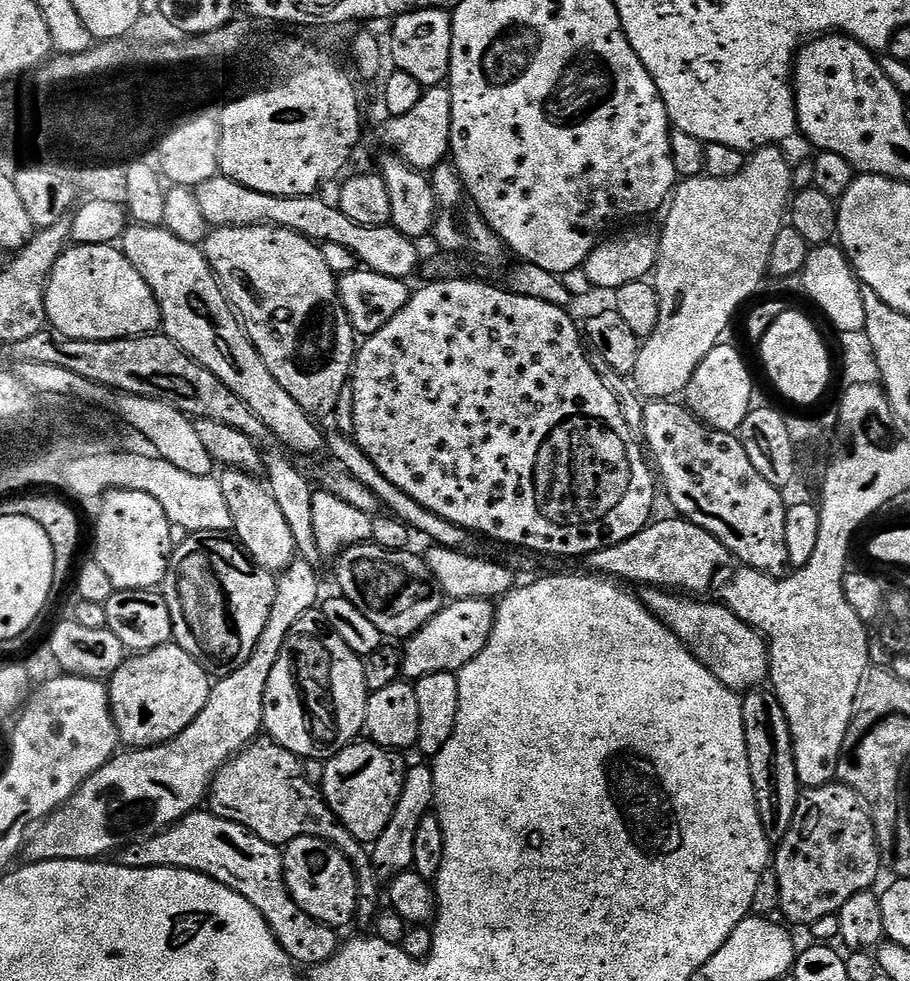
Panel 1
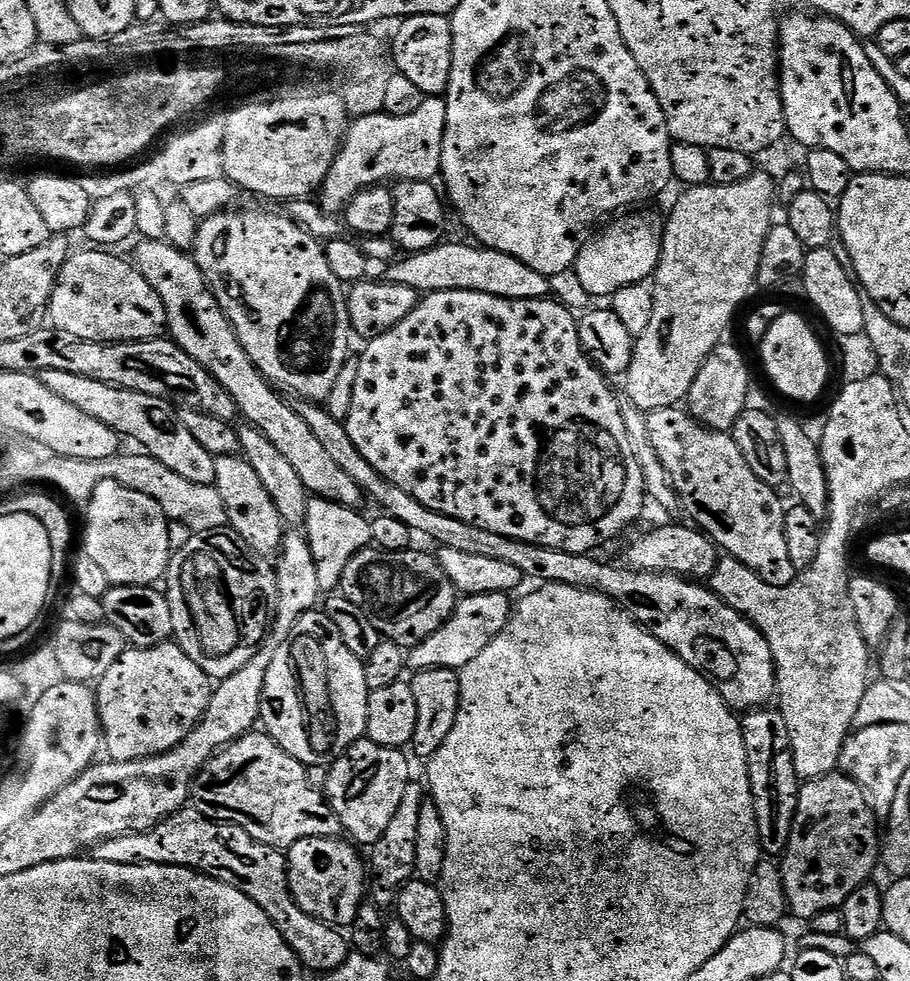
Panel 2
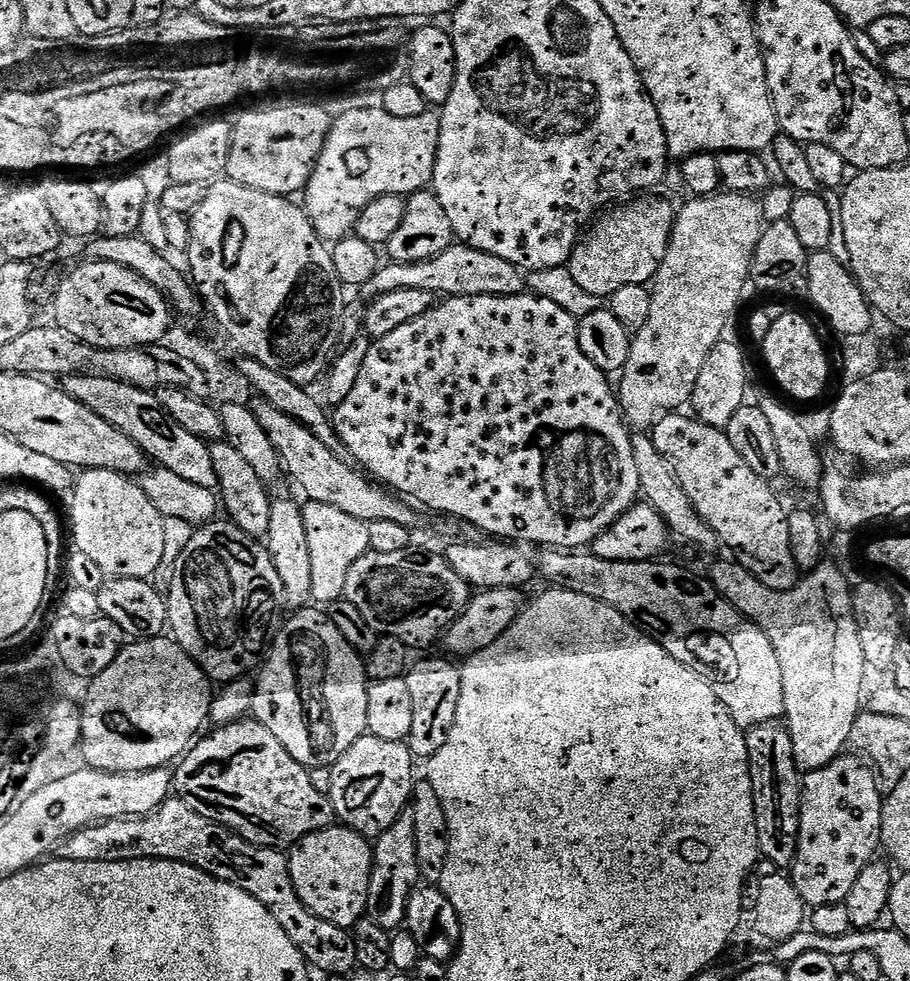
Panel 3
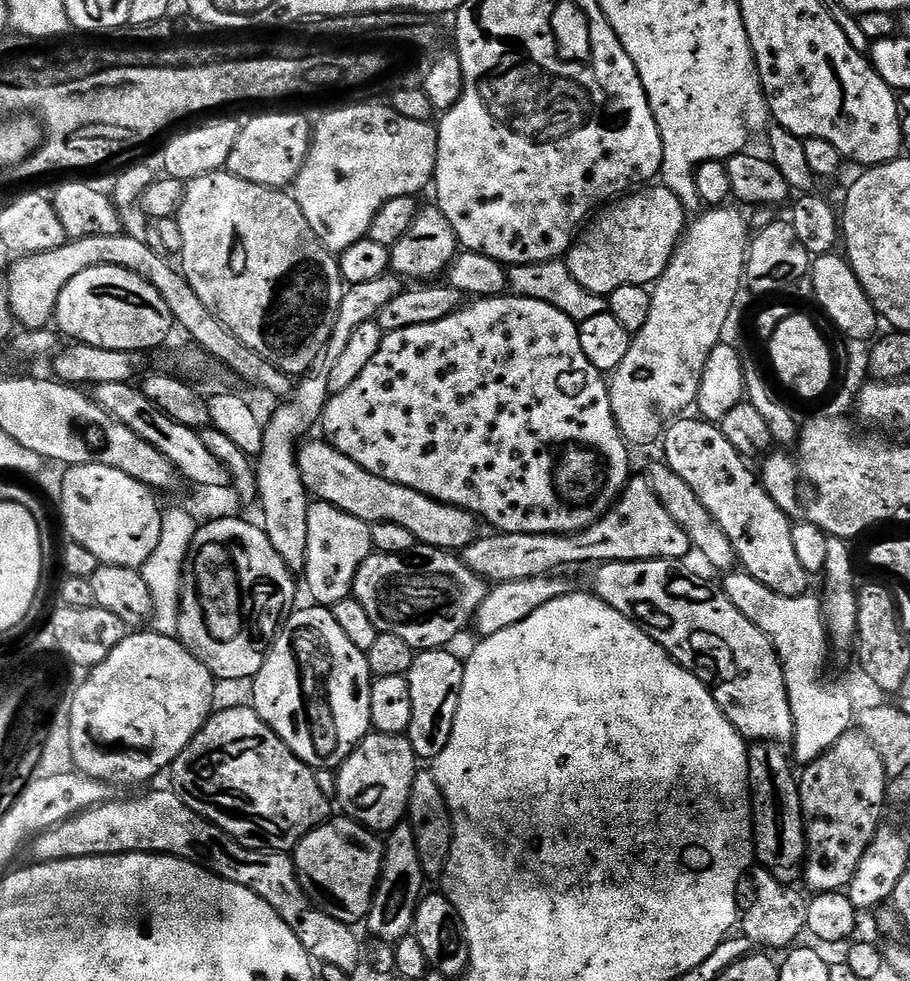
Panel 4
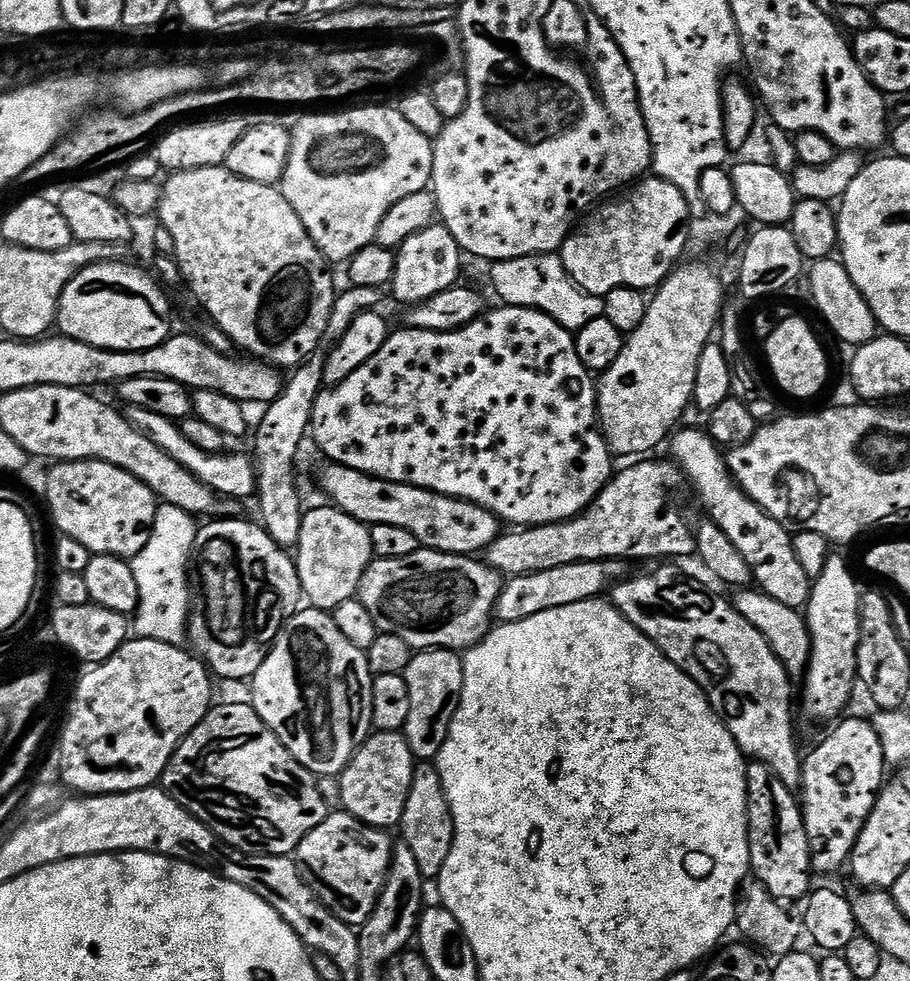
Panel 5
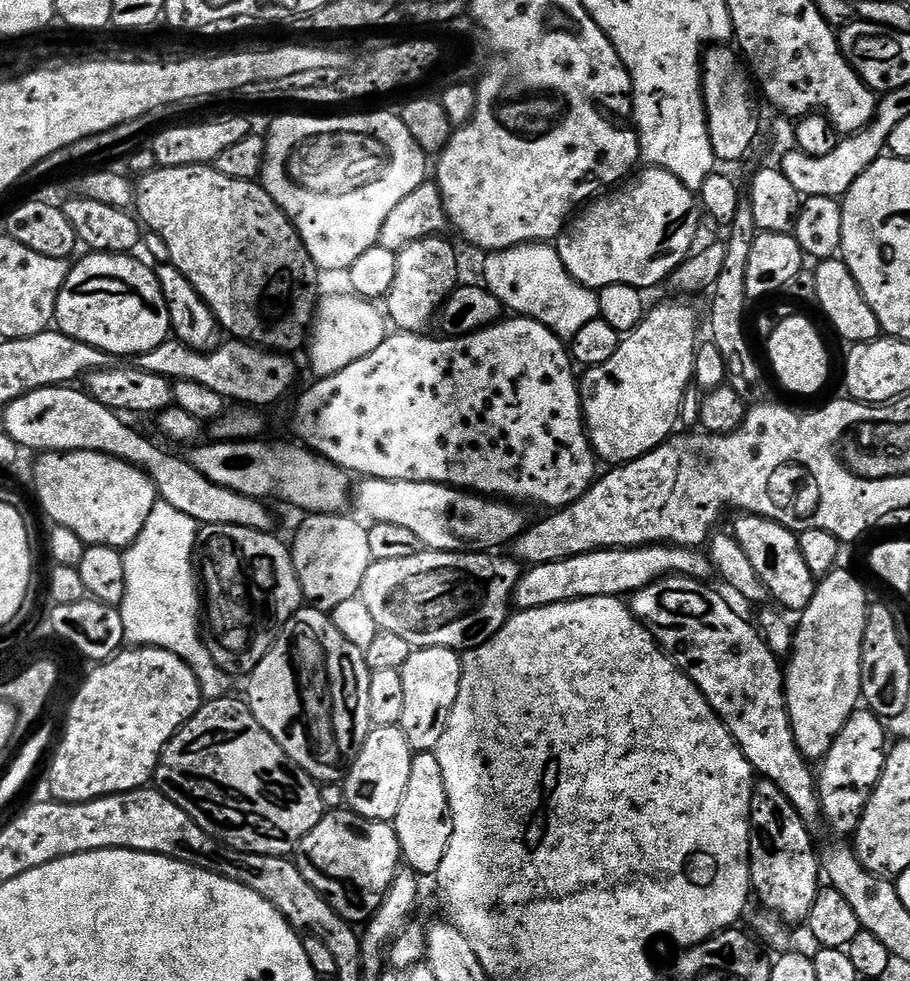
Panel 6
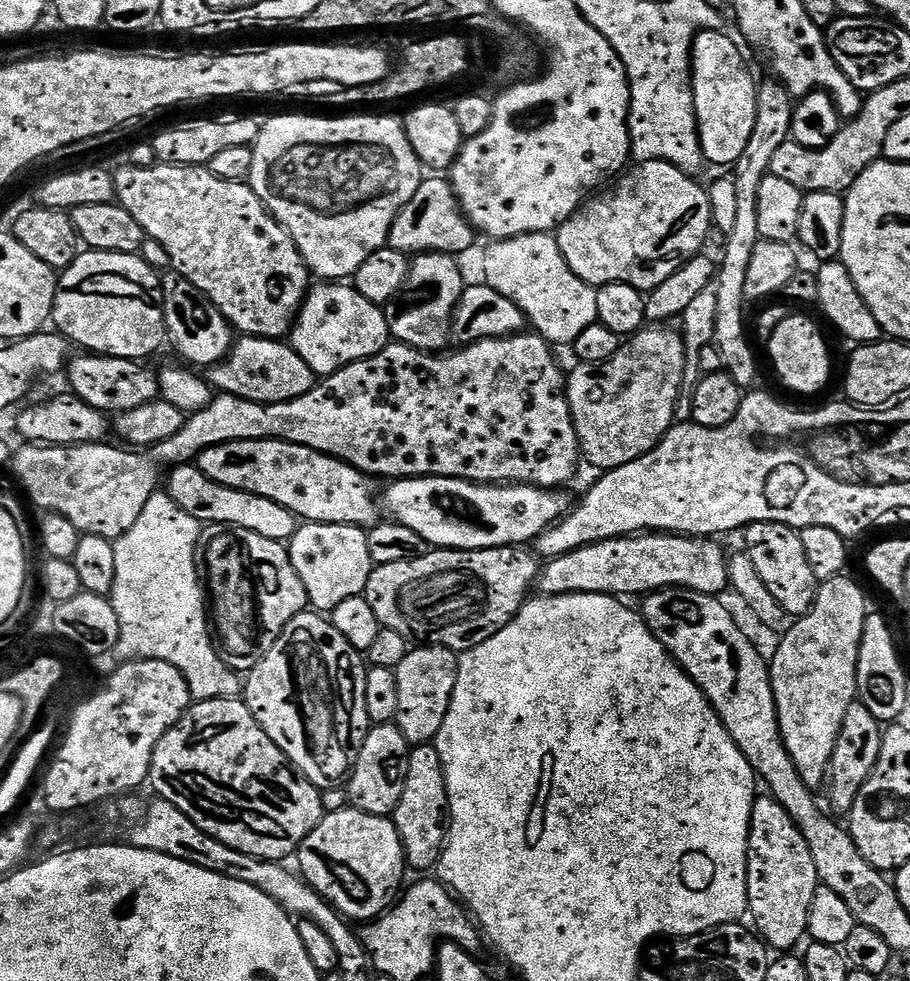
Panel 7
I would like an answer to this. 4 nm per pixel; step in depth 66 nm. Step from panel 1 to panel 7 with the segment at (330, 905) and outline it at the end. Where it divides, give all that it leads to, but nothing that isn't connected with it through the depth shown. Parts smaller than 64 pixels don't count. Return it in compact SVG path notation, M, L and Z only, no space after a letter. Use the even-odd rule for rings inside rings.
M351 806L325 814L315 830L301 842L299 856L299 875L352 922L371 922L393 907L406 873L404 847L395 819L366 814Z

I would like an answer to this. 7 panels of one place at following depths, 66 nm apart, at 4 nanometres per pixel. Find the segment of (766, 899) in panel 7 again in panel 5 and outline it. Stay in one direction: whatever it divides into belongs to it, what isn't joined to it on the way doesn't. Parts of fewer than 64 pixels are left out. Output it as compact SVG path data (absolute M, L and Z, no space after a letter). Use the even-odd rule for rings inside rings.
M759 762L748 764L748 837L750 838L751 875L760 882L770 895L779 902L803 901L813 887L812 847L806 834L804 813L797 793L770 770L770 766Z

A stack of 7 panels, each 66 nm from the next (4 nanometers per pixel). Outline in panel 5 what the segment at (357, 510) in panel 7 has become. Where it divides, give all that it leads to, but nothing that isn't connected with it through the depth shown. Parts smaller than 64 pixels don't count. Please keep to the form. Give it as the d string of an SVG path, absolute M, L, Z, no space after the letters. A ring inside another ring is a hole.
M128 408L126 419L132 423L134 430L138 430L138 434L150 438L150 442L154 442L154 446L158 446L158 450L166 450L166 454L170 454L170 458L174 458L174 462L186 466L186 470L190 470L190 474L194 474L202 483L210 486L217 497L243 502L248 495L251 497L257 491L256 469L249 457L247 460L244 456L202 450L198 446L194 446L194 442L190 442L190 438L186 438L186 434L182 434L179 423L170 418L162 418L162 414L154 414L154 410Z

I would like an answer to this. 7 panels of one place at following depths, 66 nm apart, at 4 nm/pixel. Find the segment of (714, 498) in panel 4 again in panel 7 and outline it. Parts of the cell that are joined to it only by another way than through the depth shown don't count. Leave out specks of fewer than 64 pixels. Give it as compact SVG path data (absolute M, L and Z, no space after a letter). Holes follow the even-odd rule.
M750 524L743 529L742 536L750 562L754 562L762 582L766 582L770 594L774 594L784 613L792 618L808 613L816 597L818 582L814 578L814 570L810 570L799 531L785 524Z

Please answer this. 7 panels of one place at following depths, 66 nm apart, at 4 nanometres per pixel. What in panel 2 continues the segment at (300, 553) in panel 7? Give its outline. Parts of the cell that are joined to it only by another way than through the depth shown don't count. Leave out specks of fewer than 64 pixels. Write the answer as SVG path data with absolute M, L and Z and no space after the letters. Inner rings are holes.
M309 499L302 531L310 542L310 554L314 554L314 567L318 570L318 586L324 594L339 589L342 574L346 566L350 566L350 558L372 544L369 517L333 500Z

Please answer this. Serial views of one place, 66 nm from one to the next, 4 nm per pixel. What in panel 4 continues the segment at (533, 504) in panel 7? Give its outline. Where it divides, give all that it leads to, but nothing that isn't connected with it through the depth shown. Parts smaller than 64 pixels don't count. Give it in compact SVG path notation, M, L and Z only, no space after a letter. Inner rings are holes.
M311 440L299 445L296 460L305 490L316 500L338 506L338 510L354 514L354 518L365 520L370 526L378 522L398 522L398 526L406 526L406 530L414 534L417 542L430 548L462 550L478 539L478 517L473 512L432 500L418 490L395 484L386 478L378 478L339 452L327 440Z

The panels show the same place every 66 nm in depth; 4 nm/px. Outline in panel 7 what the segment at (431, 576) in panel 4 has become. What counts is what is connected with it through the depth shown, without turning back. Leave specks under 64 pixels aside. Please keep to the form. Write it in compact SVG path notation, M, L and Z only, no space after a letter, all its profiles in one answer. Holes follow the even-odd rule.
M524 546L469 552L453 548L429 550L422 558L410 562L375 565L363 597L370 602L370 610L374 610L374 618L378 618L381 628L398 630L402 638L417 645L448 648L459 654L474 646L482 646L486 638L494 638L502 626L518 615L520 607L529 599L528 591L537 583L541 567L535 551Z

